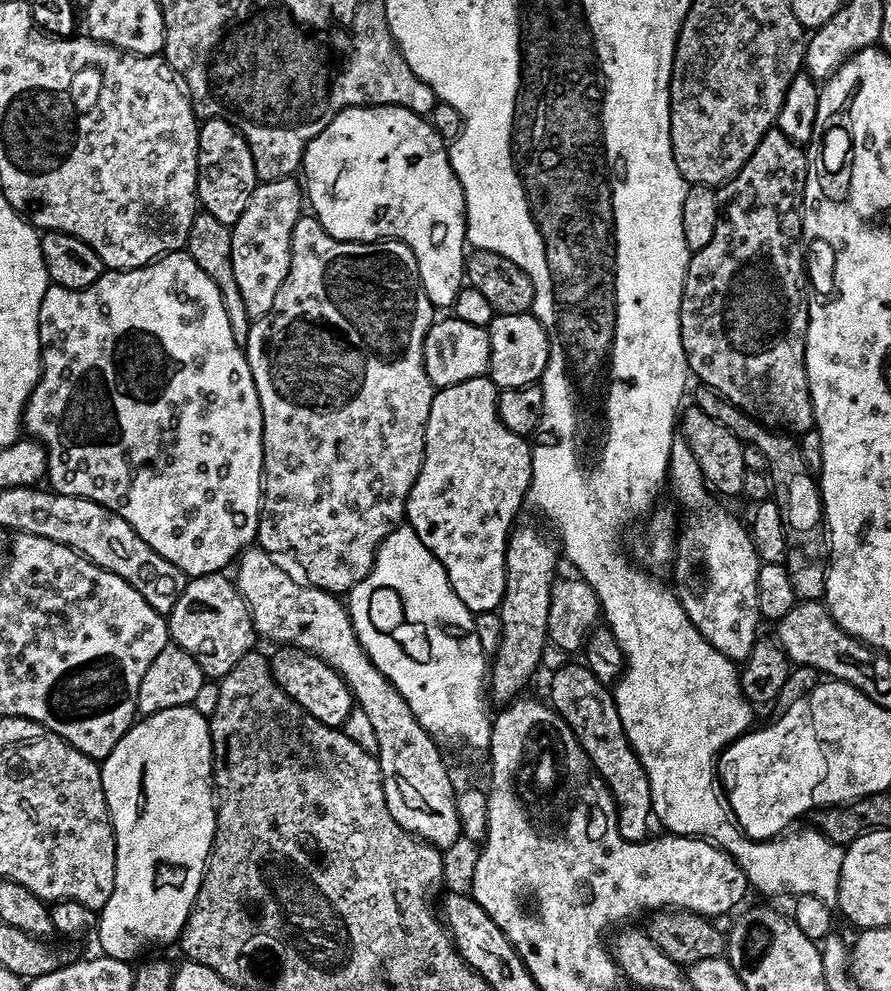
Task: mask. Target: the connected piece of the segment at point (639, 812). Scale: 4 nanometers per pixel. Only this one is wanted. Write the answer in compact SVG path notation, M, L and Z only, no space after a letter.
M583 662L564 664L553 674L548 696L556 715L566 722L580 743L587 763L596 767L595 775L607 784L612 793L612 801L616 803L616 825L621 838L633 842L643 841L646 836L644 823L648 819L651 821L654 816L650 782L642 762L626 738L622 718L618 718L616 698L609 685L598 682L598 678L590 674L588 665Z

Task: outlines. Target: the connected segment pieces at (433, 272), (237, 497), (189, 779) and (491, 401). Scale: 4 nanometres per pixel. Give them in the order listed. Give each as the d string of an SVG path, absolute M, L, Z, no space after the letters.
M373 104L362 108L343 108L338 115L306 146L302 165L302 184L306 189L306 200L310 205L311 215L327 232L339 240L353 240L354 242L374 242L375 240L397 240L402 242L414 254L420 267L420 281L437 309L447 309L456 300L456 295L466 284L466 237L468 225L464 222L464 191L452 169L448 157L449 145L440 137L438 130L434 130L431 119L419 116L416 112L406 110L402 106L393 104Z
M187 251L167 252L165 256L159 256L151 264L141 268L106 270L98 278L98 282L94 282L89 288L83 288L82 290L70 290L52 284L42 298L42 306L38 310L38 322L40 323L40 380L34 386L34 390L24 407L22 428L29 437L39 441L39 444L45 450L48 458L46 480L51 491L61 492L67 496L77 496L78 498L90 498L102 506L106 506L114 514L126 518L126 522L130 522L130 526L134 526L138 538L142 538L142 542L146 542L155 552L162 554L162 558L166 558L166 562L174 562L174 566L178 566L178 570L182 570L185 577L191 578L193 576L205 576L211 572L224 572L227 569L227 564L230 563L229 565L231 565L240 553L256 540L256 524L260 521L260 497L264 475L264 423L262 422L262 410L258 402L258 390L254 386L254 378L250 374L248 357L245 356L242 345L234 342L234 334L230 330L230 318L226 318L226 306L222 306L222 294L218 294L218 286L214 286L214 282L210 282L208 275L200 269L198 262L194 262L194 258L188 256Z
M187 704L158 710L137 719L100 764L108 817L112 820L112 833L116 835L114 894L110 894L110 902L98 912L99 951L103 955L127 962L139 961L147 948L179 941L186 918L192 913L192 903L200 889L208 851L212 849L216 833L212 739L208 722L209 717Z
M487 374L478 378L466 378L466 382L446 386L433 395L430 414L426 422L426 434L424 435L424 461L404 507L407 524L415 530L418 538L422 538L422 546L426 546L426 550L430 550L430 554L434 554L434 558L438 558L438 562L446 570L448 581L454 590L454 594L458 594L458 598L462 598L462 602L474 614L477 612L494 612L499 609L504 597L504 583L506 582L506 570L504 567L506 566L508 537L514 527L512 519L515 518L516 511L520 508L520 503L522 505L525 503L528 486L532 482L532 449L529 441L525 437L506 430L506 426L502 426L502 418L498 418L498 410L496 409L497 395L496 383Z

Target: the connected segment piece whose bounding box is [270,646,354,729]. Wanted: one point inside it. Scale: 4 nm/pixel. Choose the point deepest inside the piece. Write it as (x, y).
(309, 680)

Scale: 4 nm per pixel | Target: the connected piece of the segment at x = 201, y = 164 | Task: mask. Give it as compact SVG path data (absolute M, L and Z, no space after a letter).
M206 120L200 124L198 138L198 170L196 171L196 199L205 212L214 214L218 222L229 226L242 218L246 202L256 189L256 167L246 138L229 120Z

